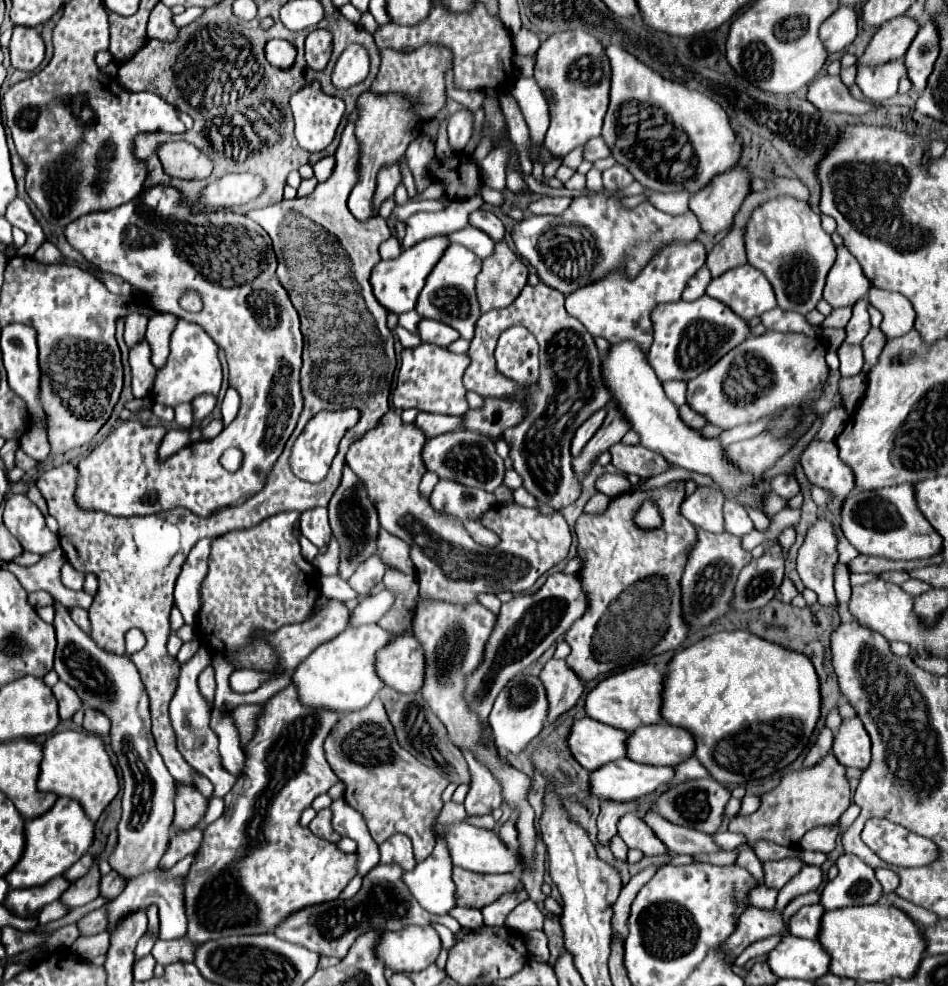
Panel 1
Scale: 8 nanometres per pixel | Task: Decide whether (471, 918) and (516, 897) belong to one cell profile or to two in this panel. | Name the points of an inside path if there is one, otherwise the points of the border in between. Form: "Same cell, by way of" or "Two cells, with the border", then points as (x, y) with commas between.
Two cells, with the border (481, 910), (484, 926)

